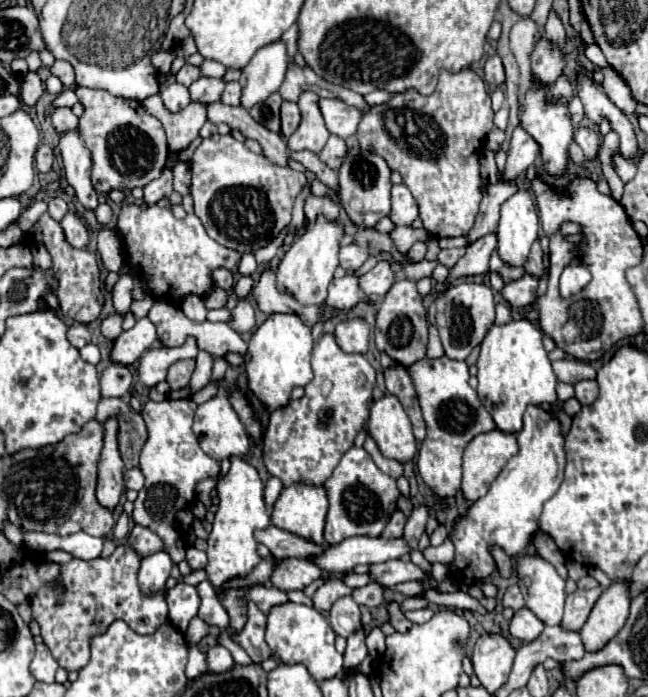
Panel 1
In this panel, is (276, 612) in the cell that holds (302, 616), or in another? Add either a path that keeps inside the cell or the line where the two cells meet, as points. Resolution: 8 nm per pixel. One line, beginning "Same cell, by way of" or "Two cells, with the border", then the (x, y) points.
Same cell, by way of (298, 611)

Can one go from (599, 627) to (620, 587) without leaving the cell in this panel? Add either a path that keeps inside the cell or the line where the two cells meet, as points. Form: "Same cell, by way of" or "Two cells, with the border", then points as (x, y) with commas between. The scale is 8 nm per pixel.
Same cell, by way of (603, 628)

